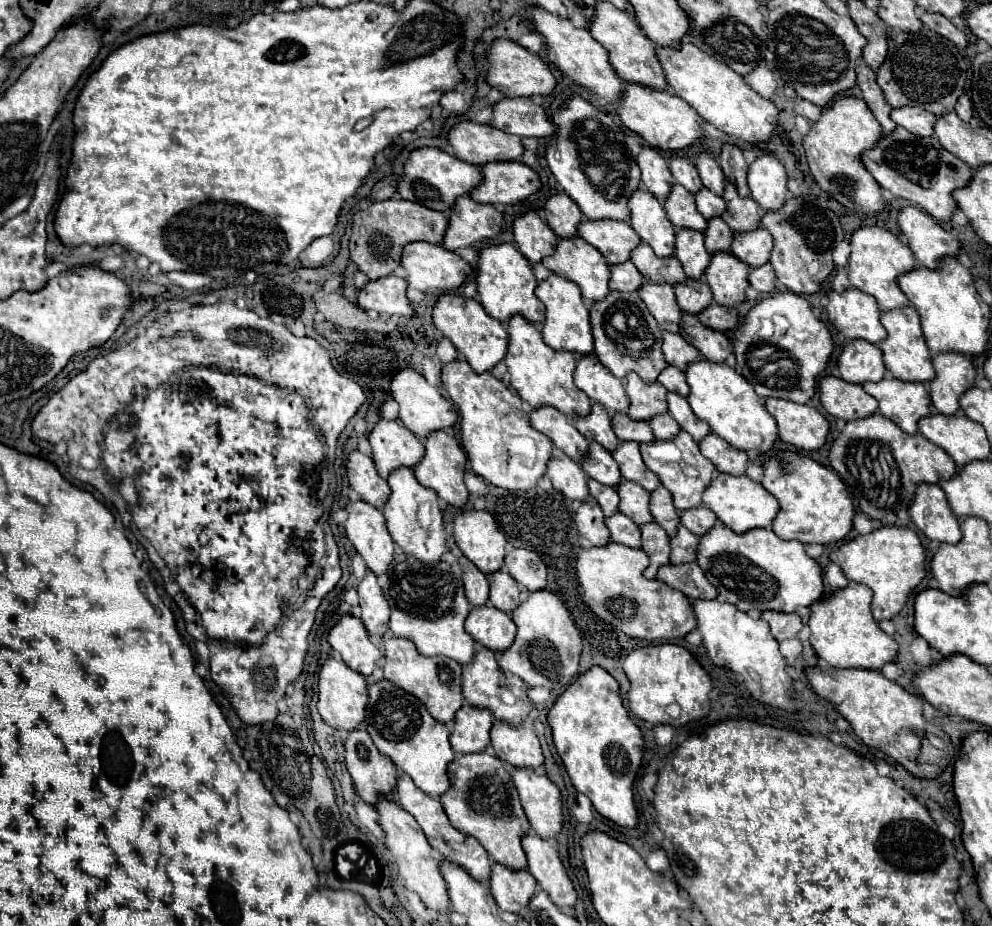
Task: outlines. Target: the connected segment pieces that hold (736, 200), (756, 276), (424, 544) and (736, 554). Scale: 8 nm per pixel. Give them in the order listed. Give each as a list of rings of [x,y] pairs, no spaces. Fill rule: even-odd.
[[[726,183],[724,201],[728,207],[726,207],[726,213],[722,215],[722,219],[734,233],[754,231],[756,227],[760,227],[764,209],[752,197],[740,197],[732,183]]]
[[[770,263],[762,265],[762,267],[756,267],[756,269],[750,269],[750,285],[758,291],[758,293],[772,293],[776,291],[776,285],[774,285],[774,269]]]
[[[396,469],[388,477],[388,485],[392,489],[390,501],[384,505],[382,513],[386,517],[388,531],[394,543],[404,551],[404,555],[412,555],[426,565],[434,565],[442,561],[442,555],[448,551],[448,535],[442,521],[442,511],[438,503],[438,495],[432,489],[422,487],[410,469]]]
[[[718,523],[710,529],[698,545],[698,565],[702,567],[708,581],[718,589],[720,599],[736,605],[738,609],[750,611],[796,611],[796,607],[810,607],[812,603],[820,601],[824,595],[824,581],[822,581],[822,567],[818,561],[806,555],[804,545],[798,541],[784,541],[770,529],[752,529],[750,533],[736,535],[726,525]]]

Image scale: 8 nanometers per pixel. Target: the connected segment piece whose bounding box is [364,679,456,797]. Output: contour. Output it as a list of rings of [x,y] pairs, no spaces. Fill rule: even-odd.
[[[382,679],[380,683],[368,685],[370,699],[366,707],[366,731],[370,733],[374,745],[380,753],[390,757],[394,765],[412,777],[416,787],[420,787],[430,797],[440,797],[448,787],[450,779],[446,777],[448,763],[454,761],[456,753],[448,741],[446,725],[434,721],[428,709],[410,693],[404,693],[394,683]]]

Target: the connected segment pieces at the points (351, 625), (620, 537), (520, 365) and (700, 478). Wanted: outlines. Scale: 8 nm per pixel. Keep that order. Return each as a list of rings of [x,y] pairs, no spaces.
[[[344,615],[332,627],[328,643],[350,669],[358,671],[364,677],[372,675],[382,657],[380,649],[370,641],[364,623],[352,615]]]
[[[616,513],[612,517],[606,519],[606,525],[612,533],[612,541],[614,543],[620,543],[620,545],[626,545],[626,547],[642,547],[642,541],[640,541],[640,527],[630,521],[626,515],[622,513]]]
[[[512,317],[510,319],[508,335],[510,335],[508,355],[506,355],[504,363],[506,363],[508,373],[510,373],[510,385],[522,397],[522,401],[526,401],[532,409],[550,405],[568,417],[572,417],[572,415],[584,417],[590,413],[592,401],[586,397],[586,393],[576,389],[576,385],[572,381],[572,373],[576,369],[576,357],[574,355],[558,353],[558,351],[550,349],[544,343],[536,325],[526,323],[524,317]]]
[[[682,431],[678,437],[670,441],[642,443],[640,451],[642,451],[642,459],[646,467],[654,471],[660,477],[662,485],[672,493],[674,505],[678,511],[686,511],[686,509],[694,509],[702,505],[702,493],[710,485],[716,469],[706,457],[702,457],[698,445],[692,441],[692,437],[686,431]]]

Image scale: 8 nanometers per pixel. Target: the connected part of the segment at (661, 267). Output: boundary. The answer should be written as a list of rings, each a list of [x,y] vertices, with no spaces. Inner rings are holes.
[[[640,243],[638,249],[632,251],[632,263],[648,281],[654,281],[654,283],[678,285],[678,283],[688,281],[678,259],[674,257],[660,259],[654,255],[654,251],[646,243]]]

